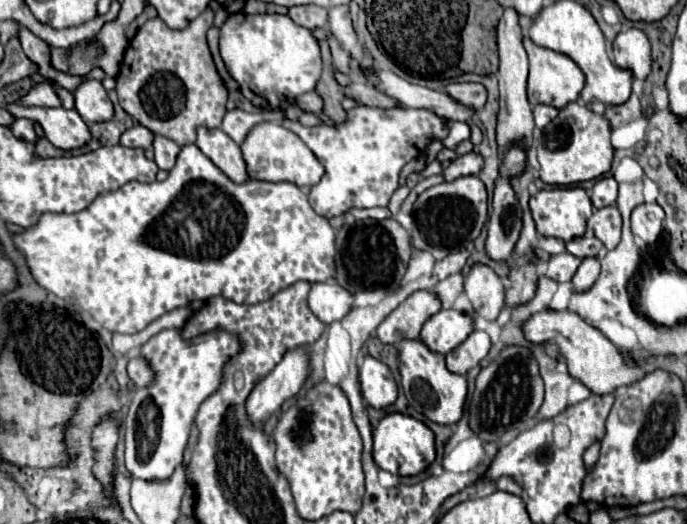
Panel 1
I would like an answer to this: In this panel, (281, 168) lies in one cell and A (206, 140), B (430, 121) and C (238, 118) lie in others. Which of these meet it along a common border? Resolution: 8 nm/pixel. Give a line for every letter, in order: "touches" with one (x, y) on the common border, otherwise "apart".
A: touches (245, 162)
B: touches (313, 155)
C: touches (251, 129)

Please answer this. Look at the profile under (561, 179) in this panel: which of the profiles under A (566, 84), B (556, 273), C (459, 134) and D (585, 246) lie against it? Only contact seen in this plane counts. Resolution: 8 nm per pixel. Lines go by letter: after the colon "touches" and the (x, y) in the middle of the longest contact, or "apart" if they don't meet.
A: touches (569, 103)
B: apart
C: apart
D: apart

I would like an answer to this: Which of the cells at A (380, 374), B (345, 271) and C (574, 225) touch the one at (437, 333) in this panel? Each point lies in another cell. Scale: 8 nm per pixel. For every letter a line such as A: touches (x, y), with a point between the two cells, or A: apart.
A: apart
B: apart
C: apart

